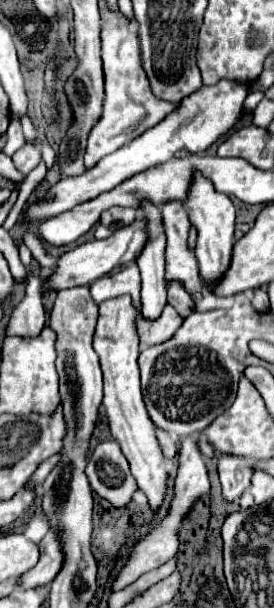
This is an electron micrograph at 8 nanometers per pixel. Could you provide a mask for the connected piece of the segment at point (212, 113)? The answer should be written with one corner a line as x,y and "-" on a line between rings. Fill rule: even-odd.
218,81
214,85
202,85
192,95
184,97
178,107
166,115
156,127
144,131
134,141
126,143
122,149
114,151
112,155
106,155
96,169
88,169
78,177
64,177
58,181
40,201
30,205
28,219
50,219
54,215
60,215
84,201
90,201
98,197
104,191
114,189
122,181
156,167
160,163
166,163
174,159
178,151
186,151
192,155
208,151
214,143
218,143
230,129
236,127
236,123
242,119
244,113
244,99
248,97
248,85
238,81

